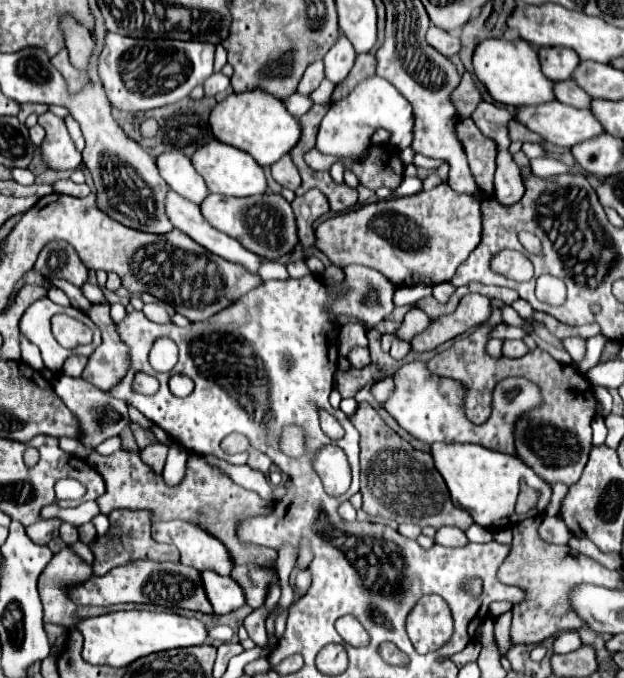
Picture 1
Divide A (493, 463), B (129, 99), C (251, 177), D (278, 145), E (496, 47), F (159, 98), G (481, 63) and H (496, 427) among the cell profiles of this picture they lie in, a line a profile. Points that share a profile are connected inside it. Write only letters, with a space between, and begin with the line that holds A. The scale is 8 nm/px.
A
B F
C
D
E G
H

